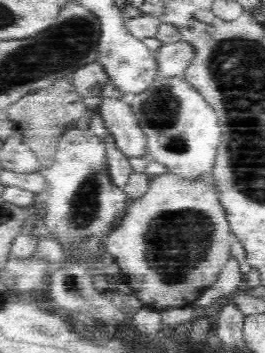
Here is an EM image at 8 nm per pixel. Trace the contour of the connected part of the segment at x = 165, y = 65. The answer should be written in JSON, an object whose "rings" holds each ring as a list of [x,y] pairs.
{"rings":[[[180,39],[164,44],[156,51],[159,70],[164,74],[182,73],[196,57],[196,48],[188,40]]]}

